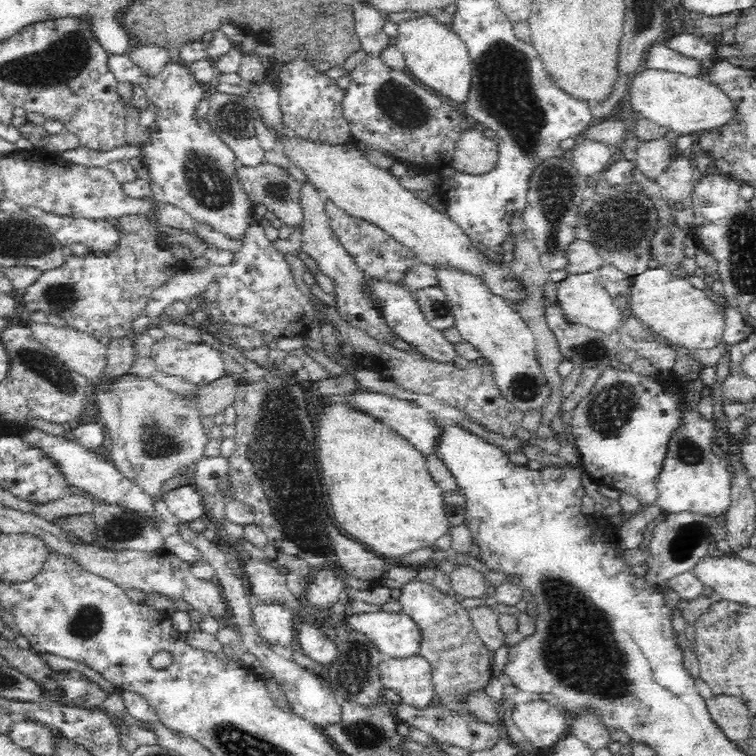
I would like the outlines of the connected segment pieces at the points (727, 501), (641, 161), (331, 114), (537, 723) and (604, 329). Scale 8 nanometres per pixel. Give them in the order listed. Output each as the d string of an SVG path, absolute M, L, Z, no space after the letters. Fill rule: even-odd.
M692 410L684 418L686 424L671 436L662 470L657 478L658 498L654 504L669 513L690 512L692 515L719 517L724 515L731 505L731 473L727 461L721 458L710 444L714 425L697 410Z
M664 137L640 141L637 148L637 169L650 178L657 179L673 161L672 144L673 140Z
M295 58L283 64L278 75L280 112L284 126L304 138L323 140L330 144L342 144L351 140L351 126L343 113L344 89L325 73L312 68L310 63Z
M543 699L517 704L511 718L534 747L552 748L569 733L558 704Z
M586 273L582 275L569 275L557 284L558 295L557 303L563 309L564 315L569 322L576 325L580 324L586 327L593 328L598 332L606 335L616 336L623 319L624 311L614 306L614 300L610 298L608 292L602 288L602 284L598 279L592 286L588 286L586 282L582 282L580 278L587 276Z

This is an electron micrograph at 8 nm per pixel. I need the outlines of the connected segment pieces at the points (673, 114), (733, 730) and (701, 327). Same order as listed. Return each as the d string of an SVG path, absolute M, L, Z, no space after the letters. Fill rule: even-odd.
M644 67L632 79L630 102L636 114L678 134L699 134L706 129L719 129L736 116L734 100L709 80Z
M713 695L705 700L712 720L734 743L751 736L752 717L750 708L735 696Z
M655 267L632 277L627 295L631 315L652 329L664 344L687 349L712 349L723 341L725 314L717 302L712 302L705 292L692 285L689 278Z

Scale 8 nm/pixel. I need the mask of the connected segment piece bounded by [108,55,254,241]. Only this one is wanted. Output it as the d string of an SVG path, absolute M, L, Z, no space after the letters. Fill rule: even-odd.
M109 55L108 66L116 81L130 83L142 89L148 99L147 108L156 112L154 114L156 120L147 127L148 133L150 132L150 142L146 146L141 146L141 155L144 156L142 160L151 178L153 200L179 208L196 222L212 227L214 231L226 235L230 240L242 241L242 238L246 238L245 232L251 227L251 220L254 219L254 204L251 204L250 195L244 190L237 175L237 156L229 144L218 136L208 119L196 118L198 103L207 97L207 87L192 77L187 66L176 61L168 62L156 74L148 74L143 68L134 64L129 55Z

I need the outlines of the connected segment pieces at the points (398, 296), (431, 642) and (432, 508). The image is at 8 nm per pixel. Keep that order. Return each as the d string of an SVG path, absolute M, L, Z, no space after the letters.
M368 279L370 291L374 299L382 305L382 315L386 323L395 330L396 335L405 341L408 345L415 347L418 352L426 356L433 362L453 363L457 358L456 346L444 338L442 331L432 328L428 325L426 318L419 310L417 301L412 291L396 283L381 282L376 279Z
M413 574L397 576L395 586L402 610L412 617L421 630L419 655L432 665L431 679L435 698L444 706L462 710L464 706L458 696L474 690L484 690L489 680L496 675L495 667L490 664L490 651L472 626L468 609L462 606L461 599L455 594L444 592Z
M343 395L325 401L327 408L323 408L324 414L318 422L318 448L338 528L390 562L420 548L434 547L436 540L448 532L450 524L443 503L445 492L429 473L425 454L382 421L354 408Z

